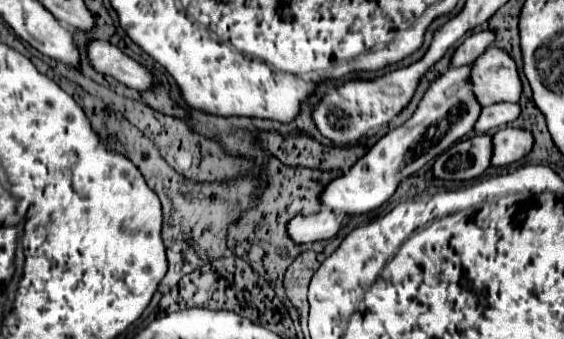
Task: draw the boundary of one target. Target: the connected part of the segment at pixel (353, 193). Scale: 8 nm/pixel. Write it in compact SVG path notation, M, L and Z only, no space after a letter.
M469 66L449 68L445 74L441 74L429 86L413 116L399 128L389 130L377 144L373 144L371 150L351 166L349 172L333 178L319 194L319 204L343 216L375 212L395 194L399 182L405 176L411 176L429 160L439 156L445 148L467 136L473 130L477 114L481 112L481 106L477 106L477 100L469 90L467 76Z

